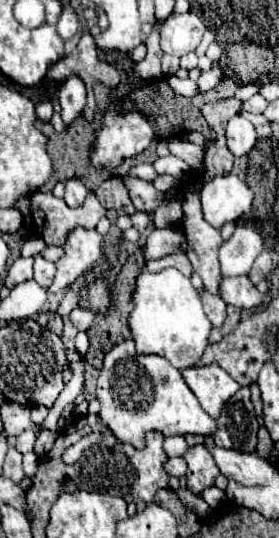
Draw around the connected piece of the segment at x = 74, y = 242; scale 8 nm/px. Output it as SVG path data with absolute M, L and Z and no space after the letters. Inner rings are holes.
M73 229L65 243L65 257L57 261L57 273L49 293L59 295L85 269L95 269L103 259L103 237L95 229Z

